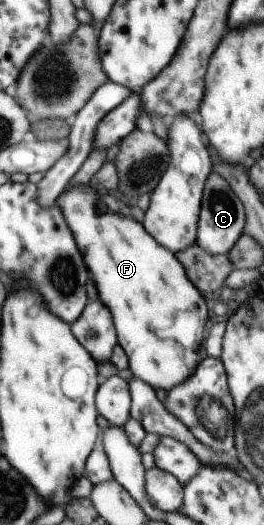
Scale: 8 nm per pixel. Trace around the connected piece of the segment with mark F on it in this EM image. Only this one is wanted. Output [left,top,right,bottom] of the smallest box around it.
[56,184,209,391]

